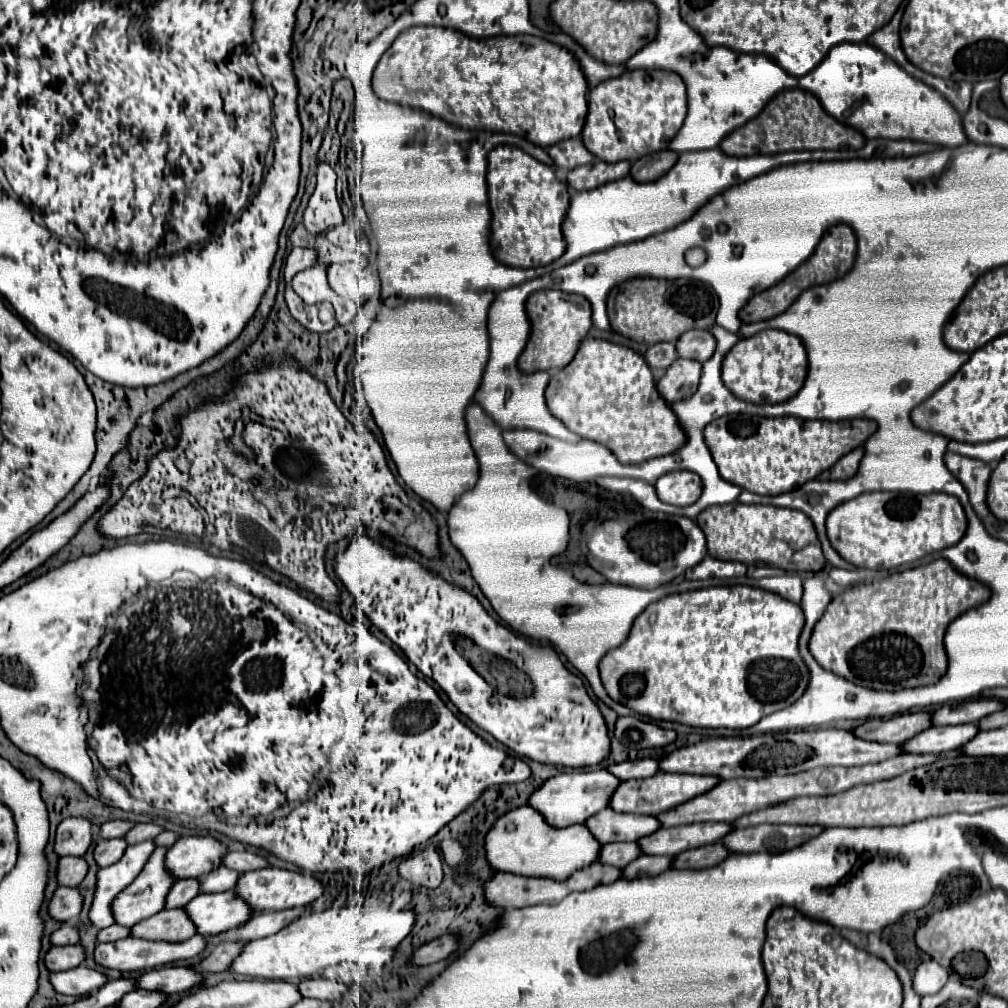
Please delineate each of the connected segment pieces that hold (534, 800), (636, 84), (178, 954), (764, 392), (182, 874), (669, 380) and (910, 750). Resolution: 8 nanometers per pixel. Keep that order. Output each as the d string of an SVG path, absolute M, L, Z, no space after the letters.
M573 770L561 772L553 778L547 778L539 790L529 796L529 806L535 808L539 814L545 814L547 824L555 828L567 828L571 824L581 824L589 816L597 814L599 810L609 806L609 798L619 786L619 778L609 774L607 770Z
M625 70L621 76L605 80L597 84L587 98L589 112L585 118L585 126L581 130L581 140L585 148L603 162L621 162L659 152L669 146L673 136L679 132L685 114L687 114L687 92L683 80L667 70Z
M195 934L193 938L189 938L187 942L179 942L179 944L169 944L169 942L147 942L147 940L139 940L139 938L121 938L115 942L107 942L107 944L97 944L93 950L93 958L101 968L109 968L109 970L121 970L121 972L139 972L139 970L151 970L155 966L163 966L167 962L173 960L181 960L181 958L193 958L197 956L201 950L205 950L207 944L203 940L201 934Z
M761 330L755 336L741 338L723 358L723 384L741 400L753 404L775 404L789 400L799 392L807 376L807 352L795 334L783 330Z
M181 836L165 854L165 868L175 880L201 878L221 866L225 846L211 836Z
M677 358L667 368L663 378L657 380L657 390L665 402L673 404L677 400L683 400L683 398L689 398L691 394L695 394L695 390L699 386L699 376L701 376L699 362Z
M959 724L959 726L939 726L927 728L919 732L915 738L903 742L903 750L907 754L941 754L947 750L955 750L969 742L979 728L975 724Z

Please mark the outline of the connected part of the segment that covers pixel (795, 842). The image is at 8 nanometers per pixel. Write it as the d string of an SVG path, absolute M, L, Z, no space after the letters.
M759 824L751 828L733 830L727 834L723 846L731 850L731 854L747 854L747 852L769 852L777 854L783 850L791 850L815 836L813 826L789 826L789 824Z

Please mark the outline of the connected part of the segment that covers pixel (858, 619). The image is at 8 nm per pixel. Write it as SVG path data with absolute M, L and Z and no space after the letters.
M939 558L917 568L895 572L877 582L851 586L837 594L823 612L823 618L819 618L819 624L815 624L809 650L825 670L871 690L901 690L935 684L947 672L947 654L943 646L945 628L965 610L985 604L989 596L991 592L985 584L959 574L947 560Z

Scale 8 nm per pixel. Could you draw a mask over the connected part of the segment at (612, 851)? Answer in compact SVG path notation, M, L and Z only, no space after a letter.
M613 842L607 846L601 846L599 860L609 866L625 868L629 862L633 862L637 856L641 856L641 850L635 842Z

